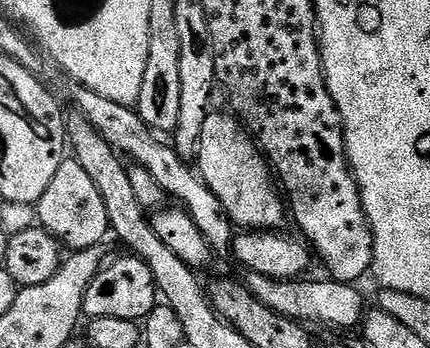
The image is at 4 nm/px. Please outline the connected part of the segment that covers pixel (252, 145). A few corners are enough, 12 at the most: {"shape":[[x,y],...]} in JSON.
{"shape":[[232,114],[203,121],[195,167],[238,228],[277,229],[282,192]]}

